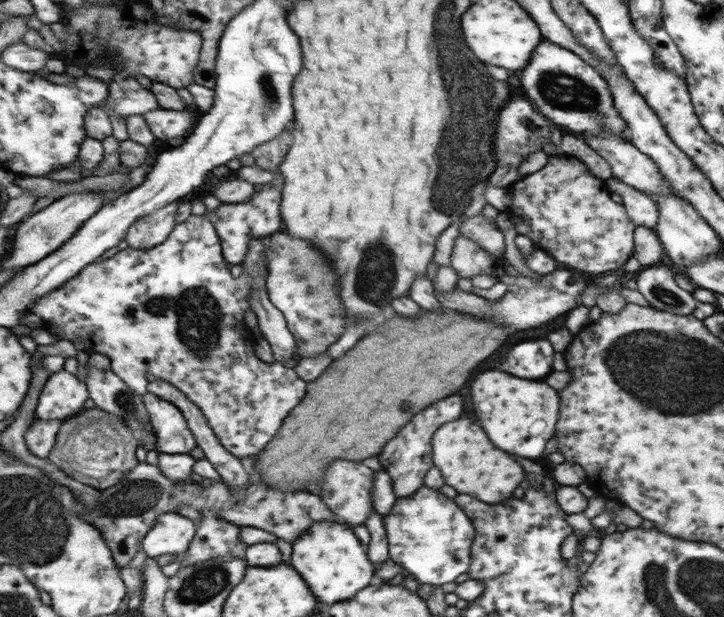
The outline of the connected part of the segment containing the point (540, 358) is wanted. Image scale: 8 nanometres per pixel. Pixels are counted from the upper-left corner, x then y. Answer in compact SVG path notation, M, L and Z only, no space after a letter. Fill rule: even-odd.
M547 340L515 344L503 358L501 370L523 378L543 378L551 372L553 348Z

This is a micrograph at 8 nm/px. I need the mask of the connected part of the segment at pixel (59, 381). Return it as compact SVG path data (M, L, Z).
M57 371L52 374L41 394L37 416L41 420L62 420L77 416L90 399L86 382L81 382L71 372Z

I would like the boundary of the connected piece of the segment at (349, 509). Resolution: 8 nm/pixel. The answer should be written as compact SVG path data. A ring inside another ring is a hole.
M335 460L331 468L327 468L327 476L323 478L323 500L335 513L338 522L348 525L364 524L371 512L371 488L373 488L373 470L367 466L361 466L359 462L347 462L347 460Z

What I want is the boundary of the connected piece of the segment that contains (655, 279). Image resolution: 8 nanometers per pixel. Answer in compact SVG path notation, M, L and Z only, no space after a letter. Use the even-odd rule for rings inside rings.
M653 266L647 270L640 268L636 280L637 290L651 308L675 314L691 314L695 308L691 294L675 286L671 270L665 266Z

